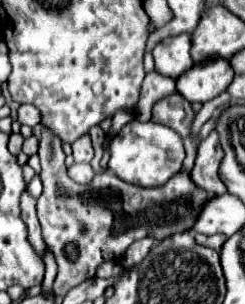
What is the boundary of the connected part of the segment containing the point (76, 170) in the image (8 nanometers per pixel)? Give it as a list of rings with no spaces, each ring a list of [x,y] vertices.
[[[73,164],[69,168],[69,176],[79,184],[89,184],[89,180],[93,180],[95,172],[93,172],[91,164]]]

